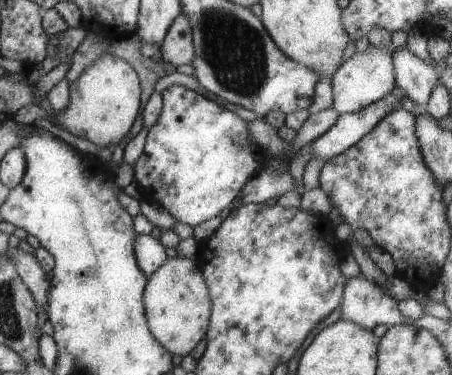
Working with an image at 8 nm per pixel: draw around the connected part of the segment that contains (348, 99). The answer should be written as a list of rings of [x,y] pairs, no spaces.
[[[395,31],[390,36],[390,43],[384,47],[367,45],[362,52],[355,51],[352,56],[347,58],[337,70],[330,76],[330,85],[332,90],[332,107],[339,113],[354,113],[368,104],[378,101],[384,97],[395,85],[394,66],[392,63],[392,52],[398,48],[405,47],[405,31]]]

